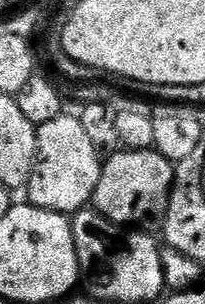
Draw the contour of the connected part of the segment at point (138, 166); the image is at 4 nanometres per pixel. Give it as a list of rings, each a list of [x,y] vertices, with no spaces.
[[[120,149],[104,162],[101,181],[97,181],[93,207],[114,223],[124,225],[155,223],[159,225],[167,216],[171,185],[174,182],[175,167],[158,151]]]

